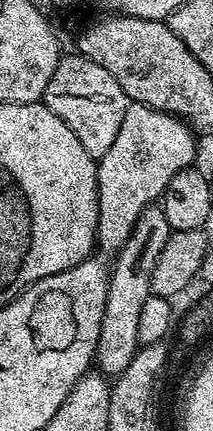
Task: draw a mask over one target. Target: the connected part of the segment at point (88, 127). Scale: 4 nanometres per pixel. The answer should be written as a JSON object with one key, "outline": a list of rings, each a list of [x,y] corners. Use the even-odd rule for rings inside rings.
{"outline":[[[61,56],[58,67],[54,67],[54,75],[50,75],[50,83],[46,83],[42,103],[54,111],[54,115],[58,115],[58,119],[62,119],[62,123],[74,131],[74,135],[78,135],[78,143],[82,143],[86,155],[99,159],[110,151],[122,127],[122,119],[126,119],[130,102],[118,79],[114,79],[106,67],[98,67],[98,63],[88,57],[71,56]]]}

